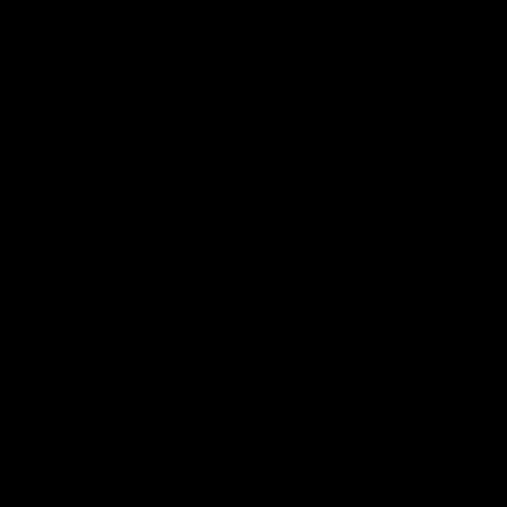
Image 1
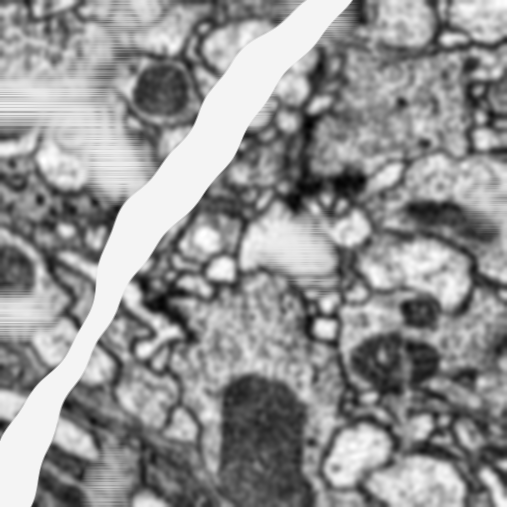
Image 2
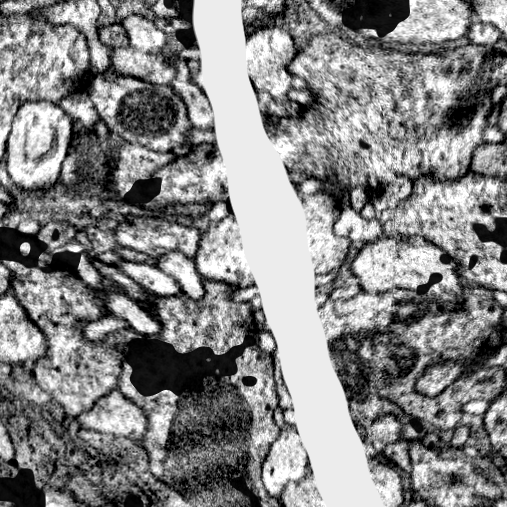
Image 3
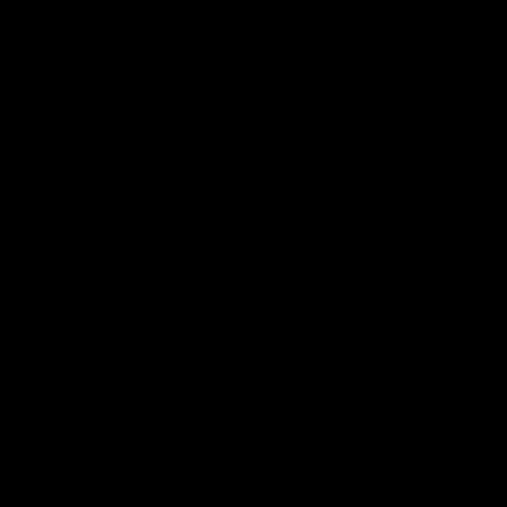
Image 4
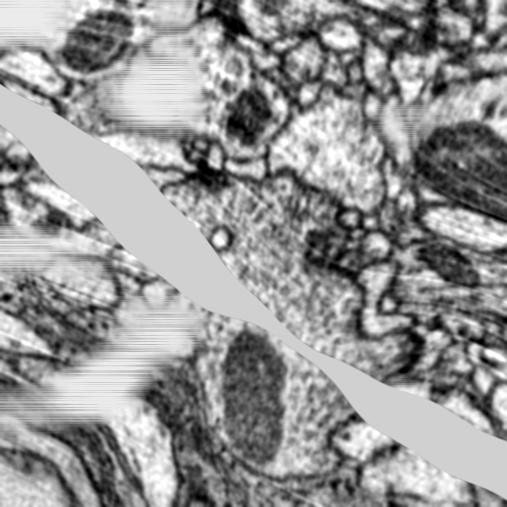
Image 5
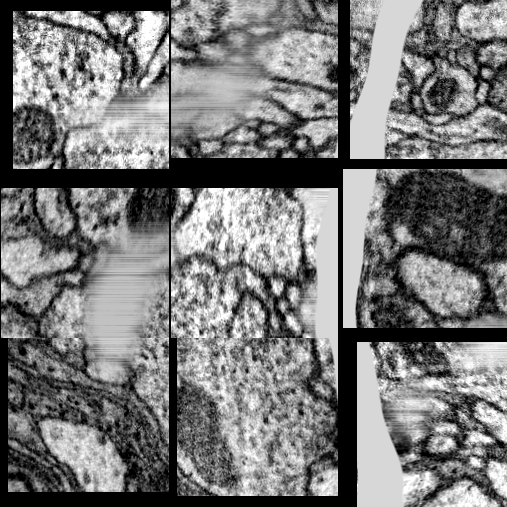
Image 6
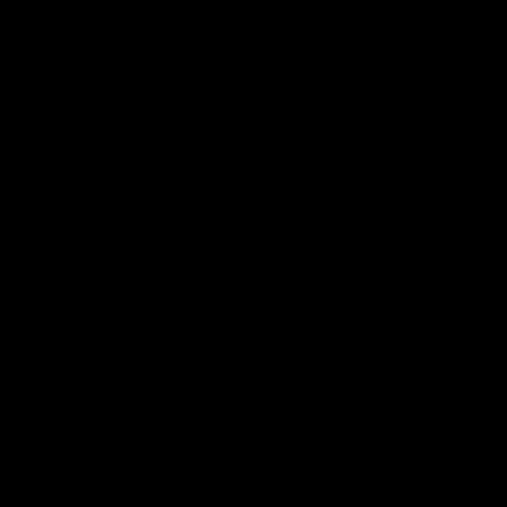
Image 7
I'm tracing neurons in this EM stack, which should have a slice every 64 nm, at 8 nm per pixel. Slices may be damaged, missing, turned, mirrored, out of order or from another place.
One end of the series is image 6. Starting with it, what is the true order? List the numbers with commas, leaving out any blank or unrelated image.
6, 5, 2, 3

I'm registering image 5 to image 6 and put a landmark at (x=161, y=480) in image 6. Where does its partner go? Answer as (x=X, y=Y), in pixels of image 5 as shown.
(x=203, y=455)

